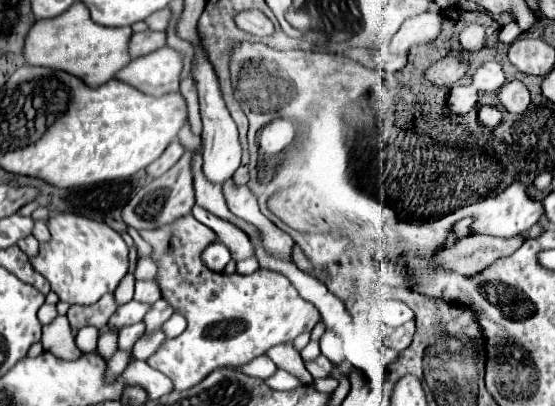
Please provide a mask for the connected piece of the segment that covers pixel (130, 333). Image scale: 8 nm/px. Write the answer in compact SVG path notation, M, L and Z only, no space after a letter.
M135 323L119 329L119 349L133 349L135 341L145 333L145 323Z

